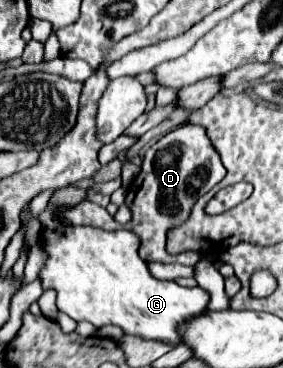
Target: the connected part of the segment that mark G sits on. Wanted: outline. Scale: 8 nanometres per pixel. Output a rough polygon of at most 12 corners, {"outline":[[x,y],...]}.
{"outline":[[40,216],[40,278],[96,328],[180,346],[208,292],[152,278],[128,230]]}

